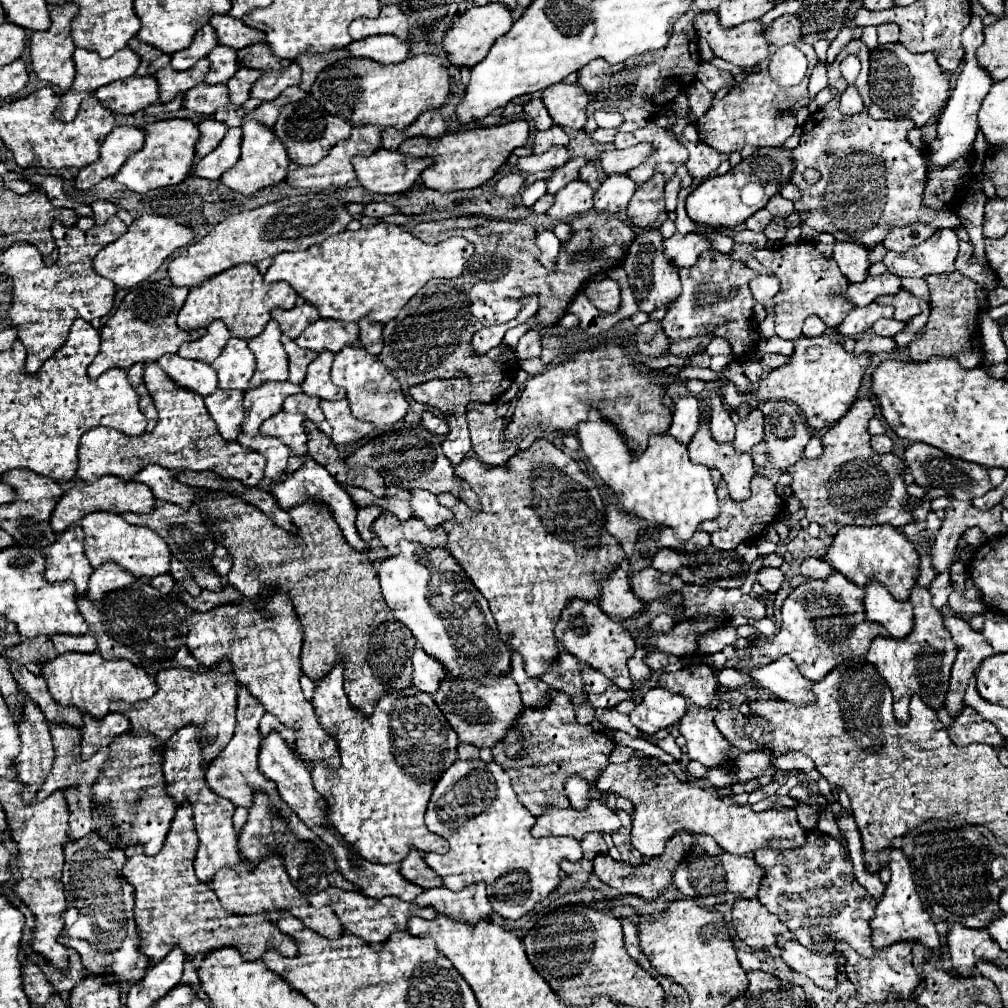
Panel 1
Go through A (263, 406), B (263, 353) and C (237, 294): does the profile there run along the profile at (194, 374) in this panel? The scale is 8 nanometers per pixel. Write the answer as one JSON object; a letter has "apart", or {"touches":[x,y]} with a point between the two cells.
{"A":"apart","B":"apart","C":"apart"}

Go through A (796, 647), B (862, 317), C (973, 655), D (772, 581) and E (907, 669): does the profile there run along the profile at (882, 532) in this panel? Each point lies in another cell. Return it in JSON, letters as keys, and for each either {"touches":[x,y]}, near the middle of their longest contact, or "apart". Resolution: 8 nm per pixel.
{"A":{"touches":[849,579]},"B":"apart","C":"apart","D":"apart","E":{"touches":[910,592]}}

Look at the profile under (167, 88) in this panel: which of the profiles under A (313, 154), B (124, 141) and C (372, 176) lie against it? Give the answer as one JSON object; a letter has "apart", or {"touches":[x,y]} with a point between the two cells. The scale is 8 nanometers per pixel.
{"A":"apart","B":"apart","C":"apart"}

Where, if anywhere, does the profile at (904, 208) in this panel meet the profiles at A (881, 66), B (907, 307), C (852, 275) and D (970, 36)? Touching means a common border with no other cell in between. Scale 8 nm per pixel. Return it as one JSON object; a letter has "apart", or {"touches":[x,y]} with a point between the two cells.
{"A":{"touches":[869,100]},"B":"apart","C":{"touches":[855,243]},"D":{"touches":[924,161]}}

